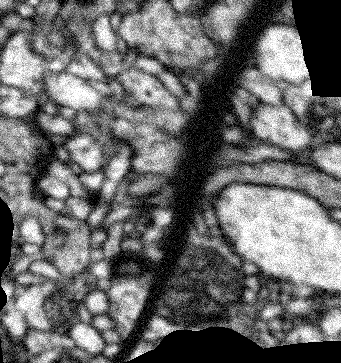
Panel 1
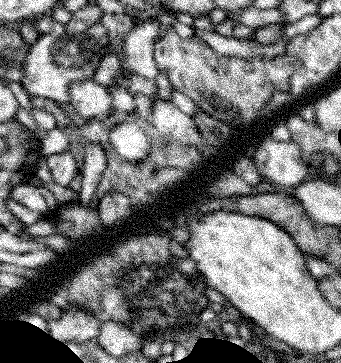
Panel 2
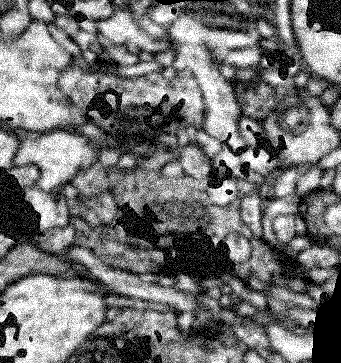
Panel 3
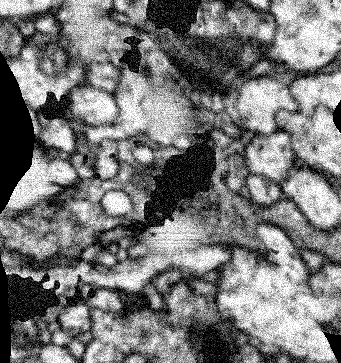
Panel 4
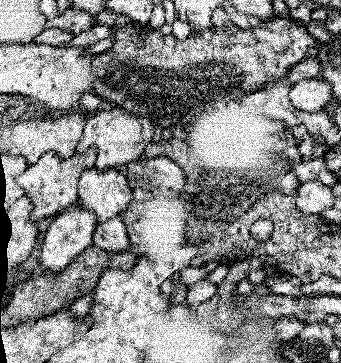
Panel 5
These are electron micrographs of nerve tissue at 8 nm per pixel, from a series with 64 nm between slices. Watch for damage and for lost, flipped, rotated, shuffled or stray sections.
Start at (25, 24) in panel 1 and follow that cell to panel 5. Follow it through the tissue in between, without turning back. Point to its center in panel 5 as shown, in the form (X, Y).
(336, 23)

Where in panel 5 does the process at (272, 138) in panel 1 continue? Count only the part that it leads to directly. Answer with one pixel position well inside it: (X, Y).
(105, 193)

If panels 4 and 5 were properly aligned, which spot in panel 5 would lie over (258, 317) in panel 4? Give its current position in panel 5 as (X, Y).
(127, 343)

